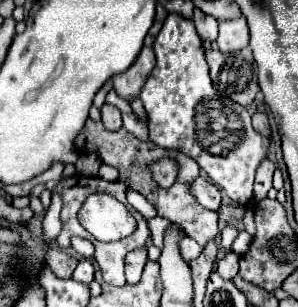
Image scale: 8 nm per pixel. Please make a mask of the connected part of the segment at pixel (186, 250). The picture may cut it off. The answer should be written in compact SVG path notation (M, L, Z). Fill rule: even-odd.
M184 237L184 241L180 241L179 245L181 255L186 262L197 258L200 255L200 249L202 249L194 239L188 239L188 237Z

